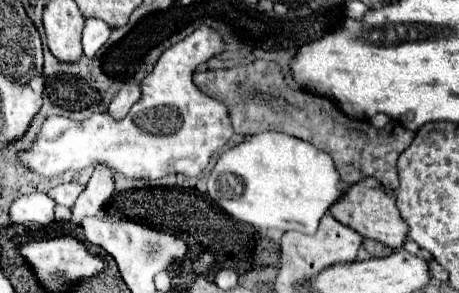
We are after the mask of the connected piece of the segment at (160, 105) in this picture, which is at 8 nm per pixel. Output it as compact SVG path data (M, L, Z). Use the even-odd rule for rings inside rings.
M200 26L160 56L156 68L142 80L142 98L122 120L112 118L108 110L96 112L82 122L48 116L32 146L18 152L18 162L46 178L104 164L113 171L113 176L115 173L123 176L126 190L144 188L144 180L150 182L146 188L175 188L177 175L186 179L202 174L210 156L232 136L232 124L228 110L192 84L192 72L198 64L224 52L224 48L224 38L214 28ZM172 124L180 124L180 128L172 132Z

